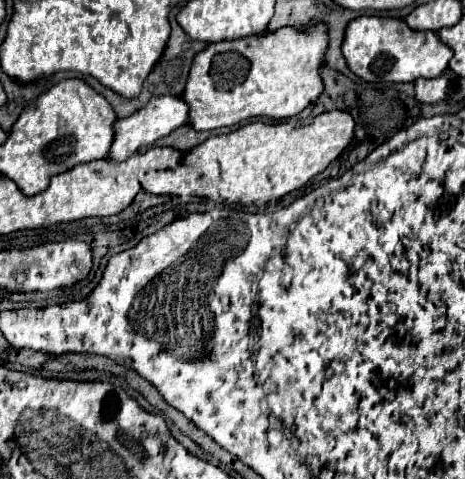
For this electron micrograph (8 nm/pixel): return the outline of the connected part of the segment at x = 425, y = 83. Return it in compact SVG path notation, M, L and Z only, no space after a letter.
M447 77L415 81L415 97L421 103L441 103L447 95L449 95L449 79Z

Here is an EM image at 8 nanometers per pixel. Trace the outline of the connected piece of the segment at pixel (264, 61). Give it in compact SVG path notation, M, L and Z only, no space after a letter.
M323 21L311 23L303 29L283 27L273 33L211 43L203 53L195 57L189 79L187 79L185 101L189 103L189 109L191 109L189 123L197 131L213 131L219 127L231 127L251 117L279 119L279 117L299 115L325 89L321 81L321 67L323 67L327 45L329 45L329 35L327 35L327 25L323 25Z

